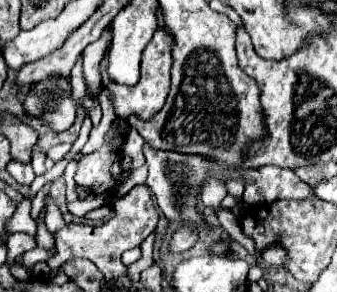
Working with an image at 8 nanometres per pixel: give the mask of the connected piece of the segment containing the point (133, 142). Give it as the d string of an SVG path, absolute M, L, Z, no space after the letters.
M134 128L130 129L125 141L122 146L122 153L131 157L131 170L135 170L146 162L142 151L145 141Z

